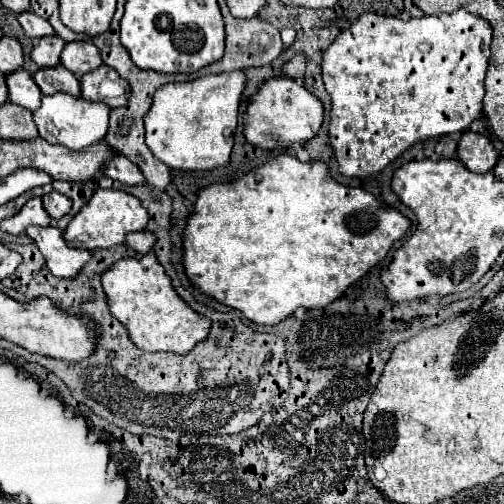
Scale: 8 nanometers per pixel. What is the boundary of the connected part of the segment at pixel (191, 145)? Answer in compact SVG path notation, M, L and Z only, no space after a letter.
M244 73L206 75L186 83L168 83L154 93L150 113L146 113L146 143L154 157L172 169L206 171L230 161L234 131L238 123L238 103L244 91Z

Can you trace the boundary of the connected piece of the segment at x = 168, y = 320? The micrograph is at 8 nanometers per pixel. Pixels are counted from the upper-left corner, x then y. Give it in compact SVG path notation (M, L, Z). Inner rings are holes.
M150 251L142 257L126 257L102 273L102 289L110 307L110 315L118 319L130 335L130 341L142 351L188 353L210 333L210 321L192 311L172 289L164 267Z

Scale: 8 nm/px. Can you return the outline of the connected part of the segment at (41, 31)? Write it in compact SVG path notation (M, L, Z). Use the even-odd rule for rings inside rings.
M24 11L18 15L18 23L22 25L24 33L32 39L40 39L46 35L54 35L54 29L50 27L50 23L46 23L46 19L34 15L32 11Z

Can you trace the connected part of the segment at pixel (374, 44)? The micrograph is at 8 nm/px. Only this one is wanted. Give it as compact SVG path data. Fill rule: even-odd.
M458 9L450 15L442 13L442 15L422 17L422 19L398 19L398 17L384 17L384 15L376 15L376 13L360 15L356 19L356 23L352 23L346 31L342 31L322 55L322 81L332 99L328 139L330 139L332 153L340 165L338 171L346 177L368 177L368 175L384 169L392 159L396 159L400 153L404 153L408 147L412 147L420 139L468 131L470 123L482 115L484 77L486 77L486 69L488 69L488 59L490 59L490 37L492 37L490 23L474 13L468 13L466 9Z

